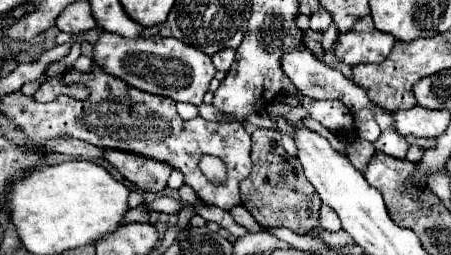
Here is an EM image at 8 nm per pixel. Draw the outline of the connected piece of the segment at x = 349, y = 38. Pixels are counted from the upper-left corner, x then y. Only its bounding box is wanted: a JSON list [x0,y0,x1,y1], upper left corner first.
[335,16,395,64]

